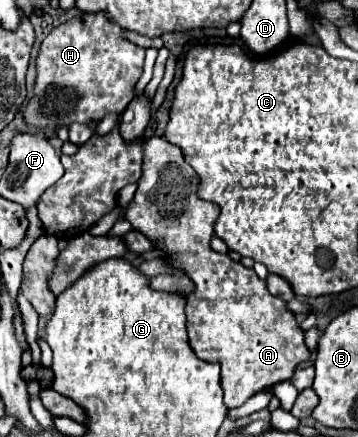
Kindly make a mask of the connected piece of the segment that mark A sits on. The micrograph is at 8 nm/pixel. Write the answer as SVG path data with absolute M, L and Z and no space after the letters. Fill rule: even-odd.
M160 136L148 138L144 142L144 174L138 182L134 200L126 208L126 220L132 224L132 228L158 242L158 248L168 254L168 260L194 280L196 290L192 296L186 296L186 328L190 346L198 358L218 362L222 366L224 404L228 408L238 408L256 392L290 380L296 366L310 358L310 350L304 344L304 330L298 326L294 312L288 310L288 304L282 298L272 296L266 290L266 282L260 280L254 270L244 268L240 262L234 262L232 258L210 248L216 218L218 206L198 198L198 176L190 166L186 166L182 150Z

